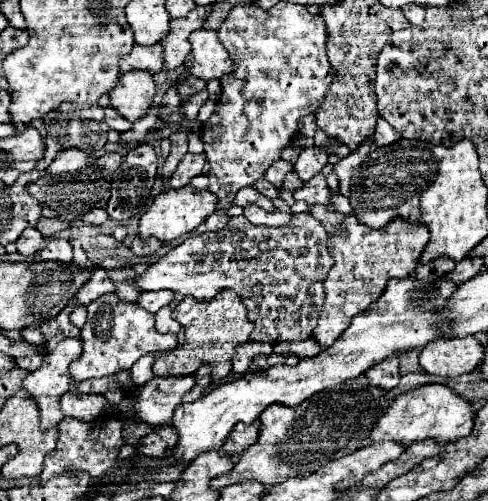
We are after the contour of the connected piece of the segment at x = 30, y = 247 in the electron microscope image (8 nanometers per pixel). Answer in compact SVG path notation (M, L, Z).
M28 227L20 235L20 239L16 241L16 247L18 247L18 253L22 253L26 257L32 257L34 253L38 253L44 247L44 237L42 237L42 233L38 229Z

